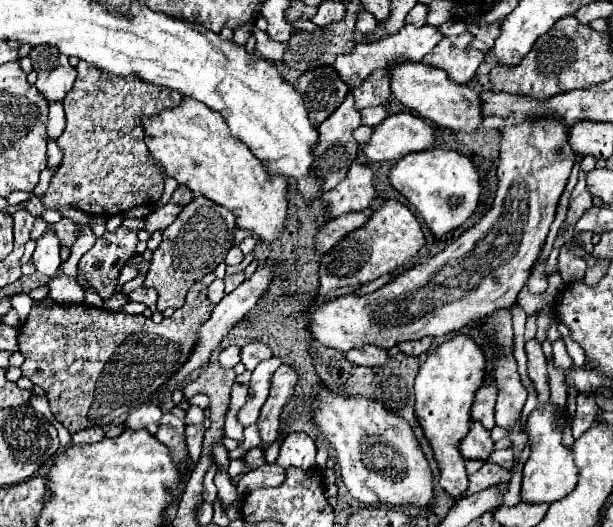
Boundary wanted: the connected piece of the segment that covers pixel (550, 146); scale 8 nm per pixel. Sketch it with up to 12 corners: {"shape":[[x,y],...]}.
{"shape":[[548,117],[502,131],[492,209],[370,295],[312,311],[340,351],[510,309],[576,155]]}

